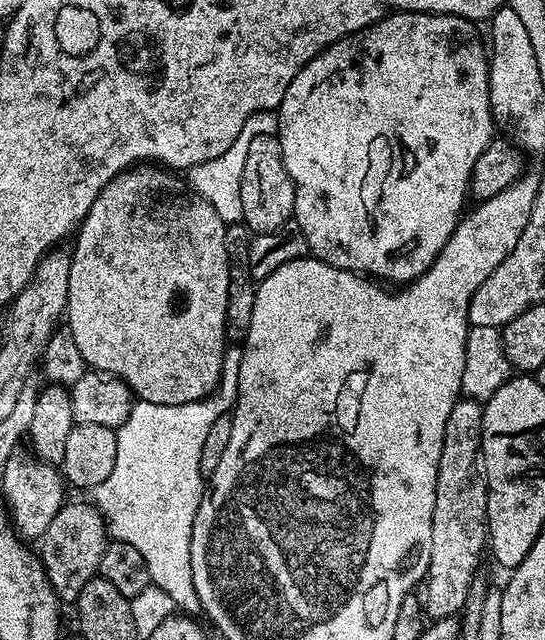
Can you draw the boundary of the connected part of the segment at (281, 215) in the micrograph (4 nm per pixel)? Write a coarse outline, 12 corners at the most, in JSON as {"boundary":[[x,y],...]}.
{"boundary":[[279,136],[251,140],[242,221],[253,234],[293,220]]}

